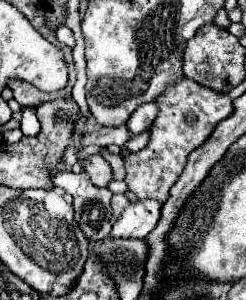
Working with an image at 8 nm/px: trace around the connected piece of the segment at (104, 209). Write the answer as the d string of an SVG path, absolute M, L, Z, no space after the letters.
M58 172L52 182L54 186L64 188L74 198L74 218L86 238L96 240L110 234L112 192L108 188L96 188L86 172Z

